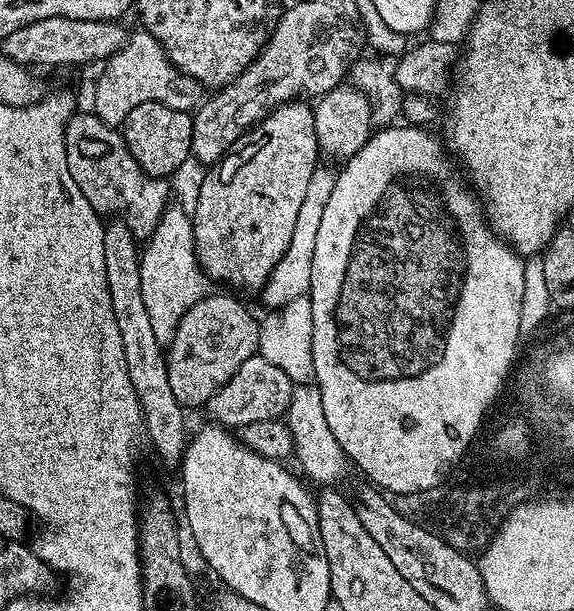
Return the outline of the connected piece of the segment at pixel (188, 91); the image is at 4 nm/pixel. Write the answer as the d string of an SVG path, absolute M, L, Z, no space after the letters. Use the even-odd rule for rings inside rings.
M137 28L134 34L132 31L126 37L123 48L106 58L100 70L101 75L93 86L91 110L108 126L124 127L127 116L131 116L131 111L139 108L139 104L158 102L167 104L167 108L193 112L203 101L201 83L176 70L159 40L155 40L155 36L144 28Z

